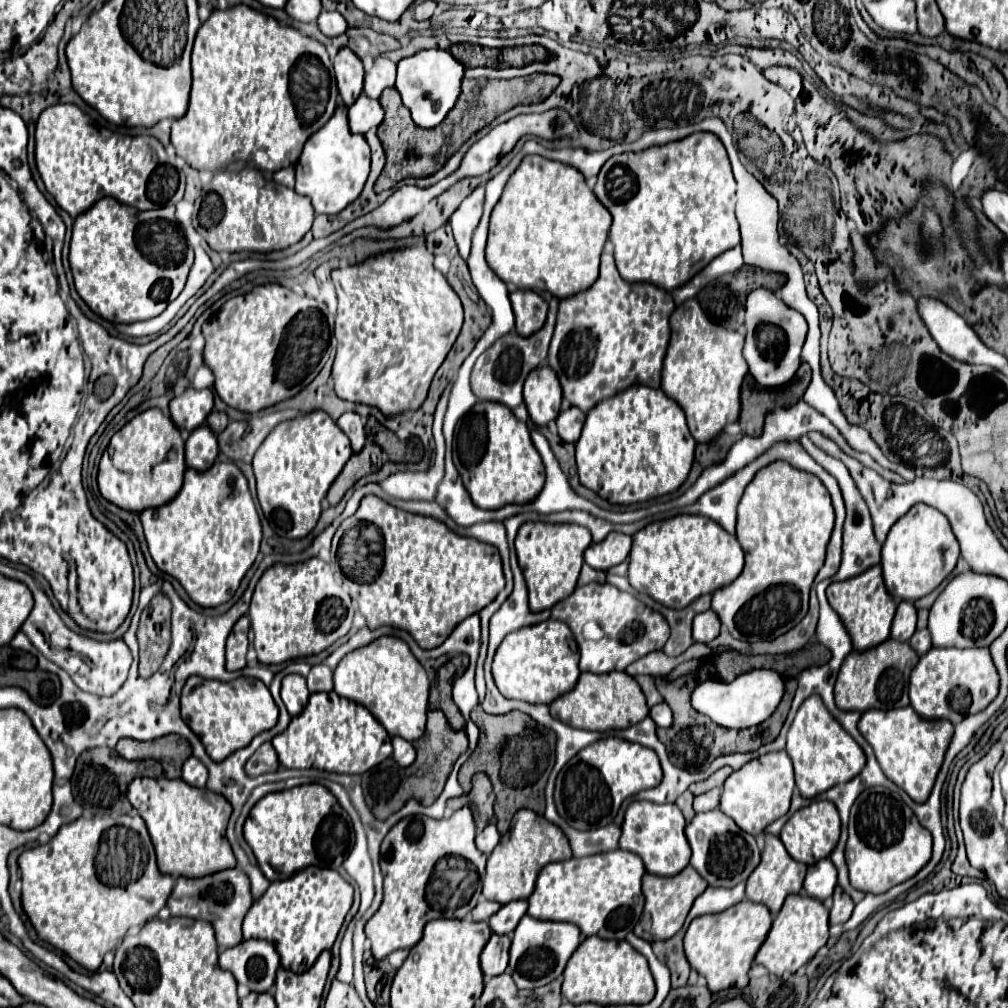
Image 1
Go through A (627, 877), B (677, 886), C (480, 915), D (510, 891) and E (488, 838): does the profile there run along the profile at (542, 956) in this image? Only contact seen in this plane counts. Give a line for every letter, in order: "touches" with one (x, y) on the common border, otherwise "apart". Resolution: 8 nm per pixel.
A: touches (558, 921)
B: apart
C: apart
D: apart
E: apart

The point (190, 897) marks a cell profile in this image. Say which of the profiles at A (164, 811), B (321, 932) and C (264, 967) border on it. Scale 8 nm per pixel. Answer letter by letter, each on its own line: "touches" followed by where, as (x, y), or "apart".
A: touches (205, 875)
B: touches (244, 918)
C: touches (232, 946)

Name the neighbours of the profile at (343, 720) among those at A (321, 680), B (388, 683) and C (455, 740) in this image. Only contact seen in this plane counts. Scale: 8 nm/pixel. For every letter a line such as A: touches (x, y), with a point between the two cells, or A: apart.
A: touches (321, 691)
B: touches (366, 709)
C: touches (376, 765)

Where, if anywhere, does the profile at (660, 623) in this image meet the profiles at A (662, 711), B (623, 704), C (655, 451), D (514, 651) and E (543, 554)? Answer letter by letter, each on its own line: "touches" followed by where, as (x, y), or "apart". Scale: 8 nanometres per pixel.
A: apart
B: touches (604, 672)
C: apart
D: touches (572, 639)
E: touches (563, 599)

